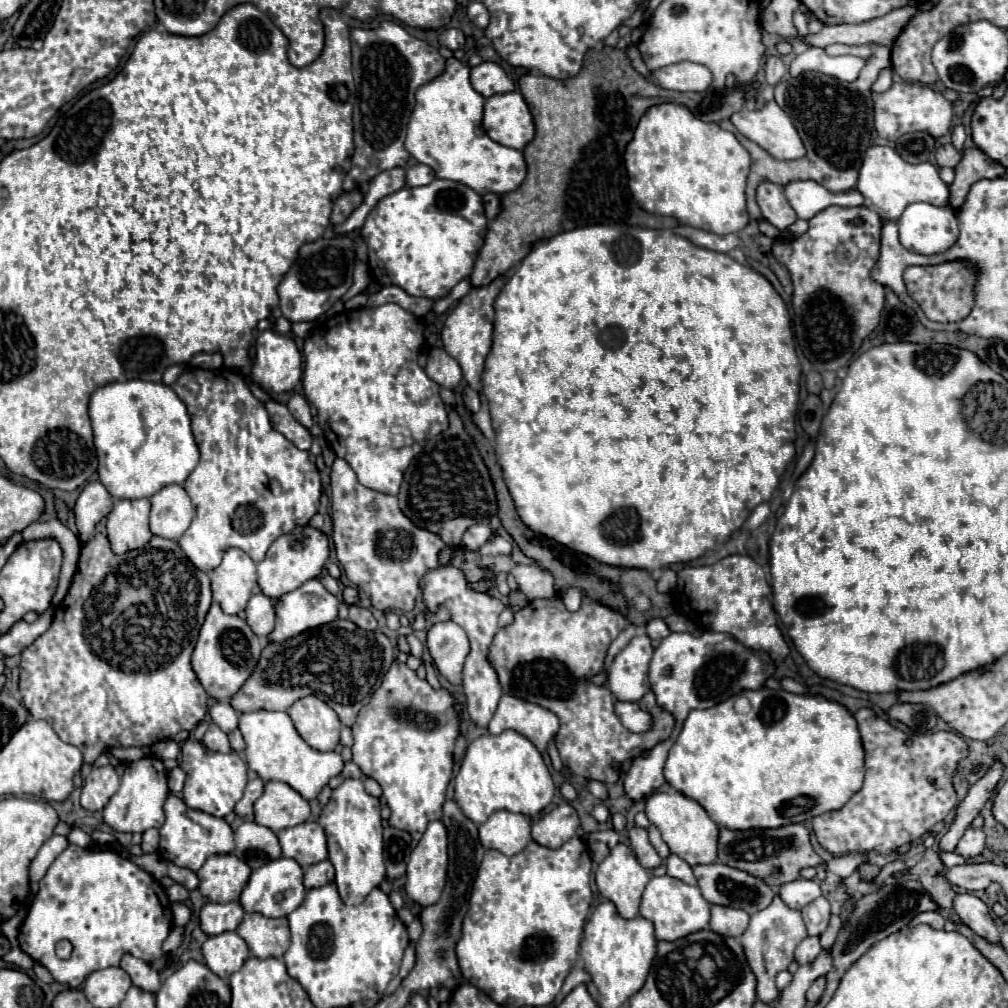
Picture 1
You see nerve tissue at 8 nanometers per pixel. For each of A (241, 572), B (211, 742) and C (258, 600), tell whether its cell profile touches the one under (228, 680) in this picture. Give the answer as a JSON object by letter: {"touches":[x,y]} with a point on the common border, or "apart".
{"A":{"touches":[223,610]},"B":"apart","C":{"touches":[251,628]}}

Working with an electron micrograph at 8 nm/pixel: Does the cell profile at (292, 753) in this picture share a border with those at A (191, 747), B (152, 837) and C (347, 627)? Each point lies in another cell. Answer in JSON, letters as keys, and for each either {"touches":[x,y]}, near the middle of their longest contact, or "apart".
{"A":{"touches":[246,764]},"B":"apart","C":{"touches":[263,708]}}

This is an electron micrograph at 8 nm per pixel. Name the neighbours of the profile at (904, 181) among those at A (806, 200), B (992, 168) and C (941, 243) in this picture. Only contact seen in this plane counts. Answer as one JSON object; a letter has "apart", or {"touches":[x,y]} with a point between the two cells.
{"A":{"touches":[861,195]},"B":{"touches":[948,195]},"C":{"touches":[921,201]}}

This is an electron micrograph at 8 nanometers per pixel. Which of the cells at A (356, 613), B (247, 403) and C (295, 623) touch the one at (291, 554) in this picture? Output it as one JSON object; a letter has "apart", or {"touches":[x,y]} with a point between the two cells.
{"A":"apart","B":{"touches":[278,537]},"C":{"touches":[296,587]}}

